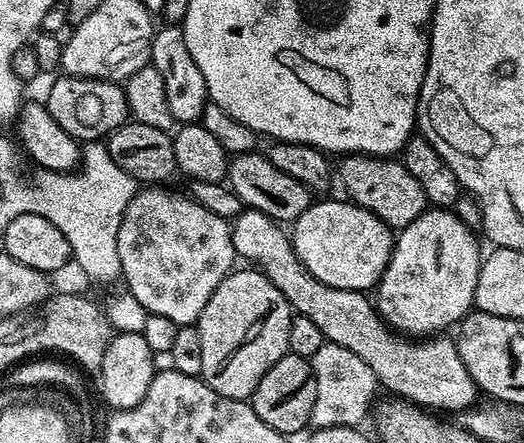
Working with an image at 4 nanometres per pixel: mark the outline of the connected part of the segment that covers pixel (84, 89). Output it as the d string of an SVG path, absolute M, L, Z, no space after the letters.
M58 75L53 80L50 90L44 96L46 110L52 115L52 119L56 119L56 123L60 123L60 127L64 127L64 131L68 131L68 135L77 137L79 142L97 142L128 121L128 99L125 88L119 82L69 75Z

